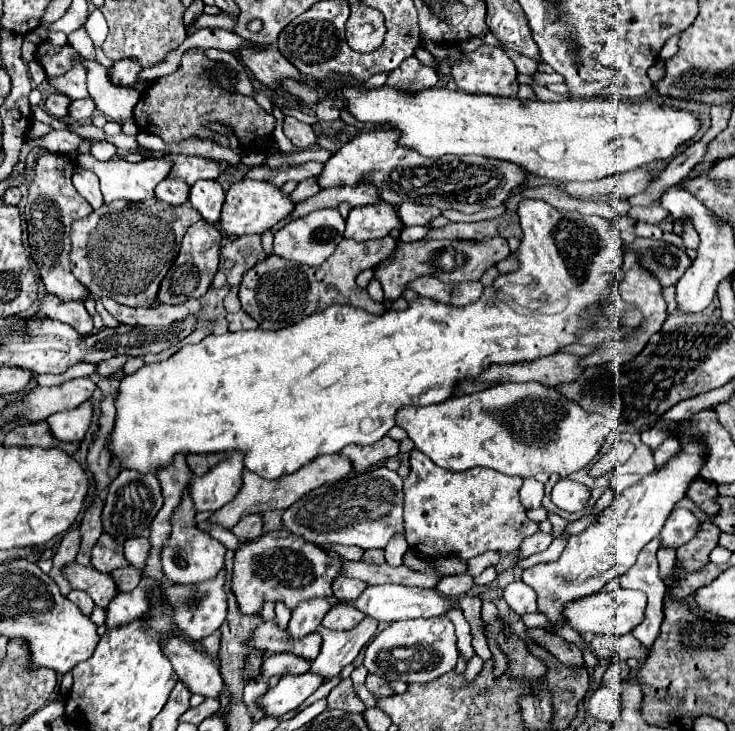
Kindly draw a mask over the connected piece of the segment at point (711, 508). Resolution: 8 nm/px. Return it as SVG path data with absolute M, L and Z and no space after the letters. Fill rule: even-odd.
M697 478L697 482L689 488L687 496L693 502L697 502L707 514L717 514L719 512L719 506L713 502L715 496L717 496L717 486L715 484L709 484L709 482Z

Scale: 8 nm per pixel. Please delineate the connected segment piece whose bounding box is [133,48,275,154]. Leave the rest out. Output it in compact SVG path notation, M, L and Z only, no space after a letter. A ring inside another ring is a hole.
M199 48L187 50L183 54L183 60L181 60L181 66L177 68L177 72L155 80L155 84L143 92L141 100L137 102L137 106L133 110L135 124L143 132L161 136L163 142L167 142L167 144L183 142L189 138L211 138L219 146L229 148L227 136L209 128L211 124L221 122L233 130L243 154L267 152L271 146L271 132L275 130L275 116L267 114L249 96L243 96L243 94L229 96L227 92L221 92L221 88L213 86L207 78L207 68L211 64L213 62L203 54L203 50L199 50Z

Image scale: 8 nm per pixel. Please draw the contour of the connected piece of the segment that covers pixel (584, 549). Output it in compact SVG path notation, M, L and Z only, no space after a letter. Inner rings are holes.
M699 444L681 446L679 454L665 468L645 476L637 486L631 486L627 492L617 494L613 504L583 534L569 536L567 554L573 560L569 560L569 562L557 560L551 564L537 564L533 568L525 570L523 582L529 584L537 592L539 612L543 612L551 622L559 624L559 622L563 622L561 610L563 610L565 602L599 592L603 584L625 574L635 564L639 550L649 540L659 536L675 502L679 502L685 496L689 482L699 474L703 456L705 456L705 448Z

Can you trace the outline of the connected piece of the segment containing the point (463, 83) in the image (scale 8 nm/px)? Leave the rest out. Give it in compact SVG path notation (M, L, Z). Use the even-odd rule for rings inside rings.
M481 44L473 52L463 52L459 62L451 66L451 74L455 78L455 84L459 90L469 92L469 94L493 94L493 96L507 96L507 98L517 98L519 92L519 82L517 82L517 68L513 60L495 46Z

